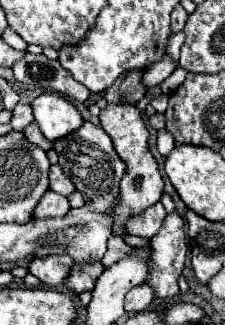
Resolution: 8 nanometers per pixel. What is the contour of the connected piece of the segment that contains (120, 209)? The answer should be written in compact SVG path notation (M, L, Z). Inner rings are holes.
M108 104L100 112L100 126L106 134L110 134L118 156L126 164L126 174L124 174L124 178L120 182L120 188L118 188L118 200L112 206L114 236L126 236L128 234L126 232L126 222L132 216L142 214L148 206L152 206L160 200L164 182L162 182L162 176L158 172L158 164L148 150L148 130L146 130L142 114L136 106L132 106L132 104Z

